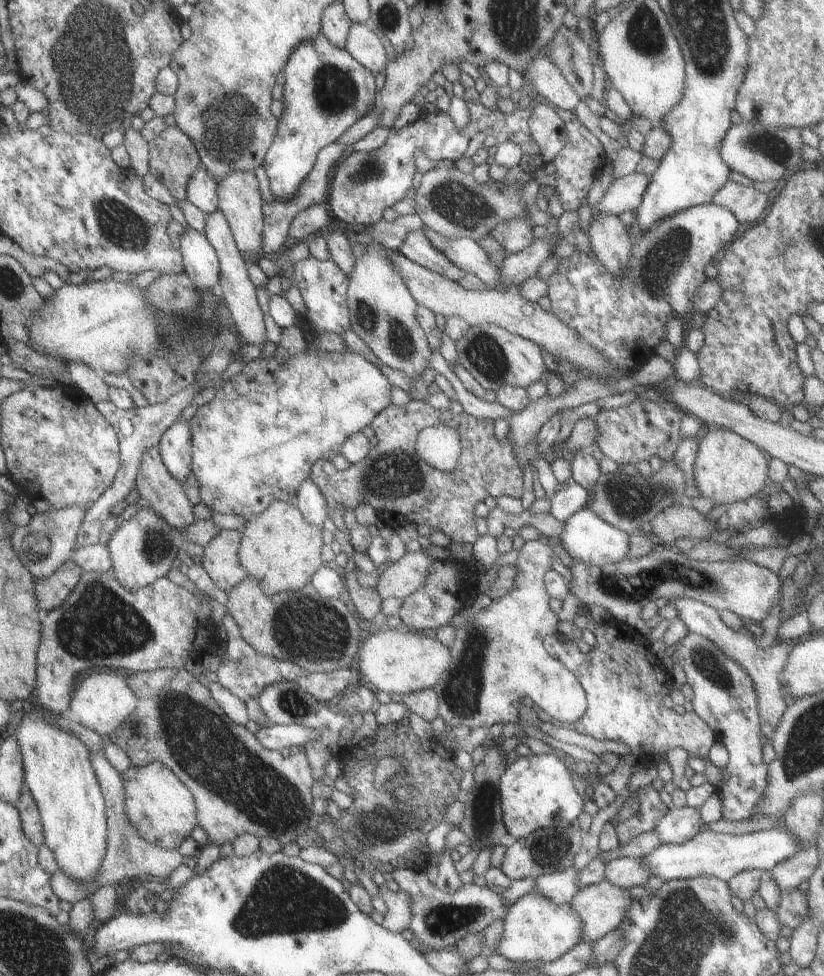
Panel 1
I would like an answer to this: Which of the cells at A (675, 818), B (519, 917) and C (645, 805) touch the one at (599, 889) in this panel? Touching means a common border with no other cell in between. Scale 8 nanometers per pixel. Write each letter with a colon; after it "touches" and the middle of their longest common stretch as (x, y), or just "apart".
A: apart
B: touches (578, 917)
C: apart

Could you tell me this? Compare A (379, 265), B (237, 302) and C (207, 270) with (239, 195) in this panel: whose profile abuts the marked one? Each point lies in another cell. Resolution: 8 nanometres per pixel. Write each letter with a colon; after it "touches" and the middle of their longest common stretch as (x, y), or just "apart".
A: apart
B: touches (229, 230)
C: apart

